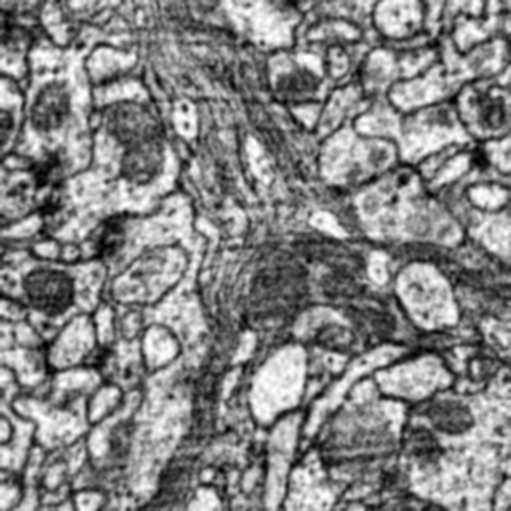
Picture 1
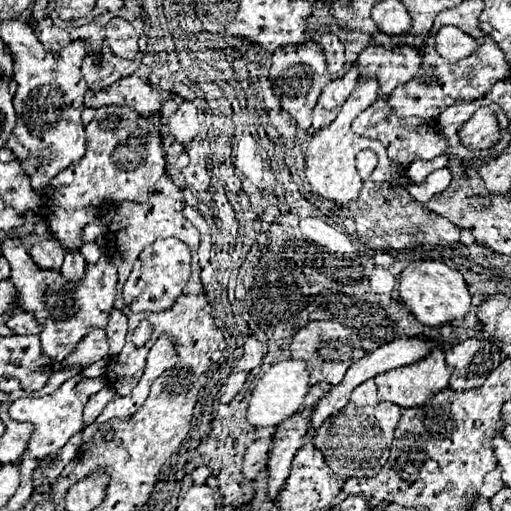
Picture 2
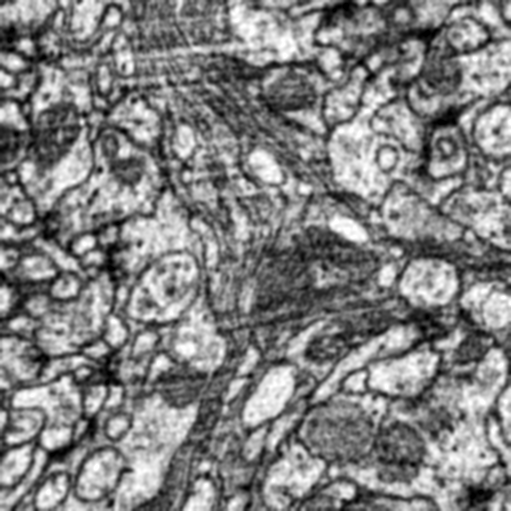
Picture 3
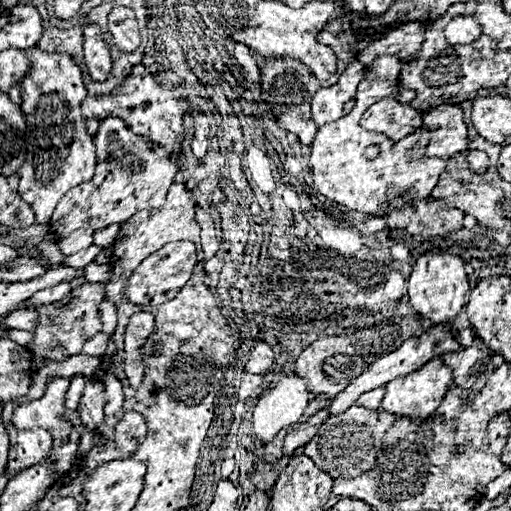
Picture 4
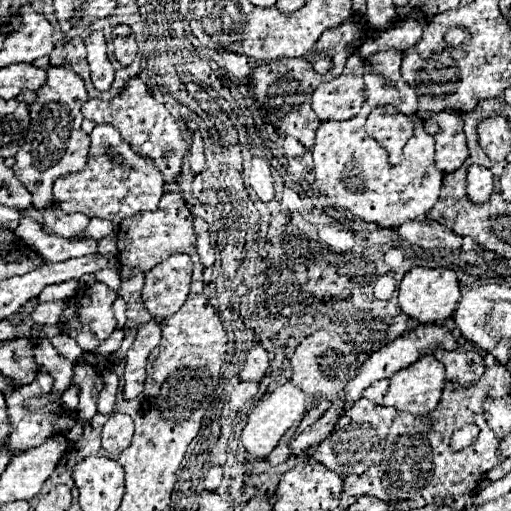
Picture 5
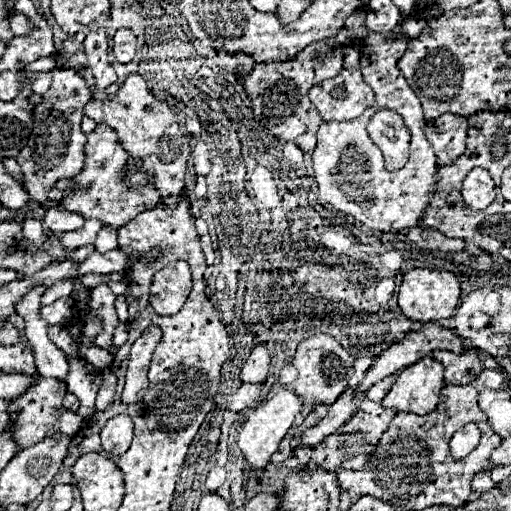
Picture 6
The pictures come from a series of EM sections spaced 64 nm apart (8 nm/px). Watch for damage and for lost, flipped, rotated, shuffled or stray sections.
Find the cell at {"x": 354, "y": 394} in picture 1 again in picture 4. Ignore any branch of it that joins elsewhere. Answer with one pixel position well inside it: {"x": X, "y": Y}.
{"x": 372, "y": 399}

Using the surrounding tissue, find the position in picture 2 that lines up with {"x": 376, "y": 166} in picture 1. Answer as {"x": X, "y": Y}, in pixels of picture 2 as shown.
{"x": 366, "y": 170}

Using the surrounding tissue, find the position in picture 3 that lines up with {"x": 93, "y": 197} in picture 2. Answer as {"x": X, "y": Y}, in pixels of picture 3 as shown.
{"x": 95, "y": 213}

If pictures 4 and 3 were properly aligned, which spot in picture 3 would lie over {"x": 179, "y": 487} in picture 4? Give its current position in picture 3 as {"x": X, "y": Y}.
{"x": 155, "y": 483}

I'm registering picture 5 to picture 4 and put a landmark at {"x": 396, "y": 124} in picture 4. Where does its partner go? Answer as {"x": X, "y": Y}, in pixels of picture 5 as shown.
{"x": 398, "y": 129}

